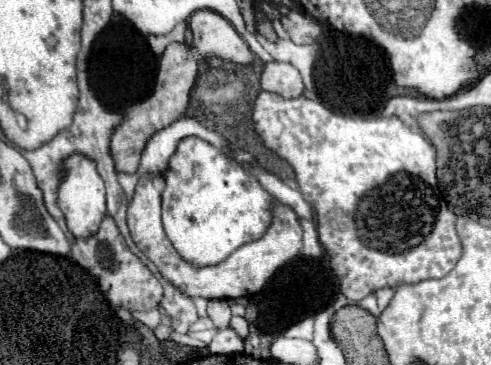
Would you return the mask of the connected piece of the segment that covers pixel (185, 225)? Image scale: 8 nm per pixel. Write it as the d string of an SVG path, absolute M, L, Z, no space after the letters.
M198 138L180 142L164 176L164 230L178 254L192 266L222 262L242 244L258 240L270 224L272 196L236 160Z

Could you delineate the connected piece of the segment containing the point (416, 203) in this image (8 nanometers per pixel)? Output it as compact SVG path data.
M260 92L260 96L256 98L254 104L254 128L258 132L258 136L262 138L264 146L274 150L280 158L288 160L288 164L294 168L296 174L296 182L300 186L300 192L304 196L304 200L308 200L308 204L316 210L316 226L318 226L318 236L320 236L320 244L324 246L328 258L330 258L330 268L336 274L338 282L340 282L340 290L346 298L350 298L352 302L360 302L362 298L374 294L380 288L398 288L400 284L418 284L420 280L430 280L430 278L444 278L460 260L462 256L462 244L460 238L456 234L456 214L448 208L446 200L442 198L440 190L438 190L438 180L436 180L436 148L432 148L432 142L412 130L410 126L406 126L398 116L378 116L378 118L368 118L369 116L342 116L342 114L334 114L332 110L328 110L326 106L322 106L320 102L308 100L304 96L294 98L294 100L286 100L278 94L272 92Z

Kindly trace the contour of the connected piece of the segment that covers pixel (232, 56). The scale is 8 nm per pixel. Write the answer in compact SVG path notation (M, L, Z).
M200 10L200 12L194 12L190 16L188 24L190 24L190 30L194 34L192 44L172 42L164 50L152 96L138 102L138 104L132 104L126 110L124 122L112 134L110 148L112 148L112 156L114 156L118 172L128 172L128 174L136 172L144 144L150 140L150 136L154 132L158 132L160 128L166 128L168 124L180 120L186 114L188 104L190 104L190 90L198 78L198 70L204 64L204 60L222 58L222 60L242 64L242 66L248 66L254 62L254 56L252 56L248 44L232 28L232 24L226 18L222 18L220 14L216 14L212 10Z

